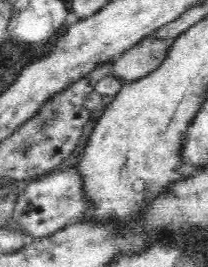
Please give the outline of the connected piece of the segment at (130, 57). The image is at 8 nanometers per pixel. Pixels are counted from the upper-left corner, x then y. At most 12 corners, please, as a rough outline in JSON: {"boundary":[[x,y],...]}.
{"boundary":[[144,37],[113,59],[123,85],[159,69],[173,39]]}

